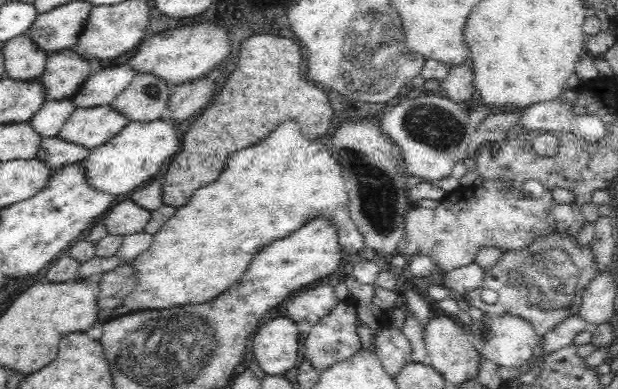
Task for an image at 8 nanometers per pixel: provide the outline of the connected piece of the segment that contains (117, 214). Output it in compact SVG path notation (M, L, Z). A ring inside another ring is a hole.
M124 200L106 213L102 223L111 235L131 235L143 232L151 219L151 211L132 200Z

